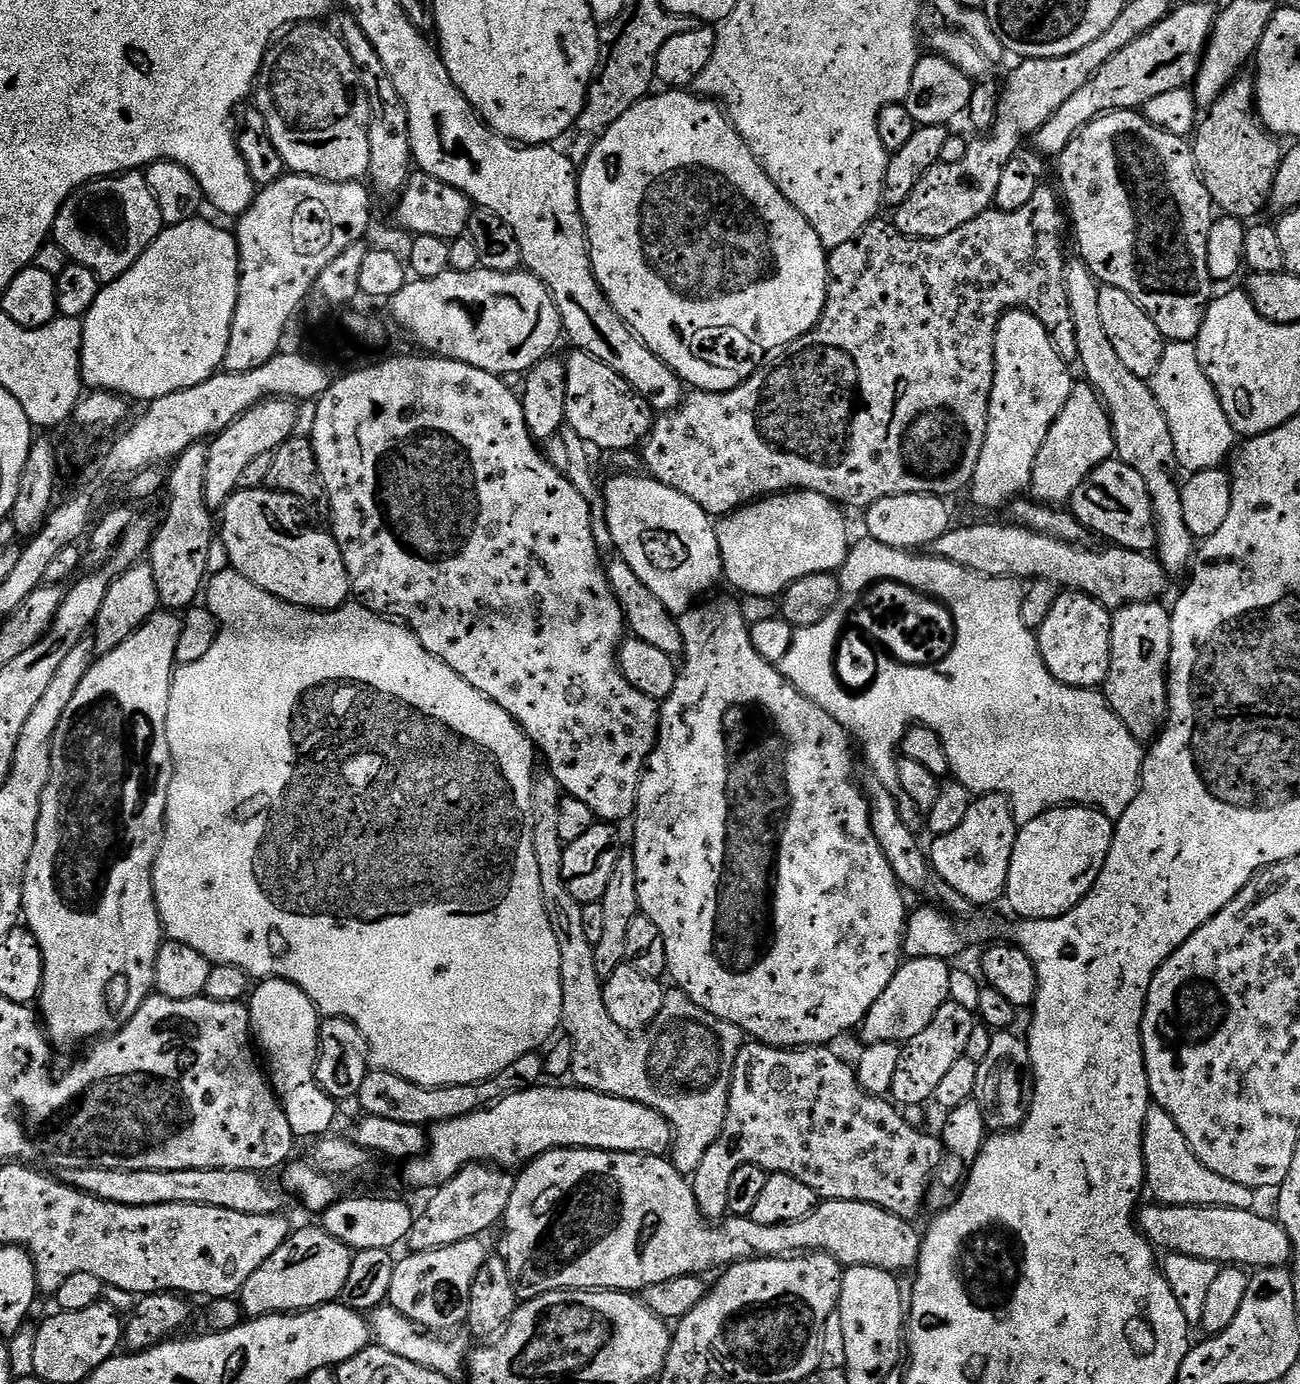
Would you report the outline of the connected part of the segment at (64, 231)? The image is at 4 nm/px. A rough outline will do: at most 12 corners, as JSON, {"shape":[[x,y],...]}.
{"shape":[[144,172],[105,176],[58,210],[51,239],[101,282],[164,227]]}

